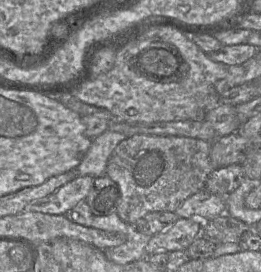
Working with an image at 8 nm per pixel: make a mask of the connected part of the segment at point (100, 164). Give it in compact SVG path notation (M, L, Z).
M107 130L92 139L89 149L76 167L77 176L98 178L106 175L107 162L112 152L125 138L119 132Z

